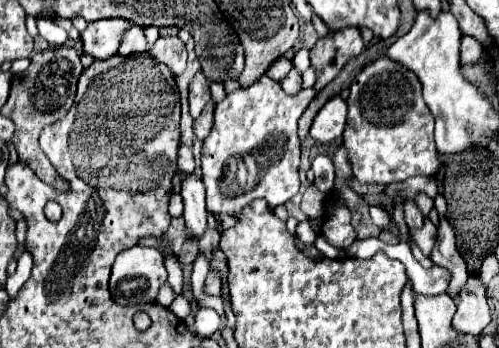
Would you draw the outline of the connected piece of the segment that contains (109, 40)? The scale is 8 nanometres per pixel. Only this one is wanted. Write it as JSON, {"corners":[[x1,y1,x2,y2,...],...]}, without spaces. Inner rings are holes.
{"corners":[[108,18,108,20,96,20,86,26,86,30,80,34,80,40,84,44,84,54,106,60,118,52,122,32,130,28,132,24,122,18]]}

